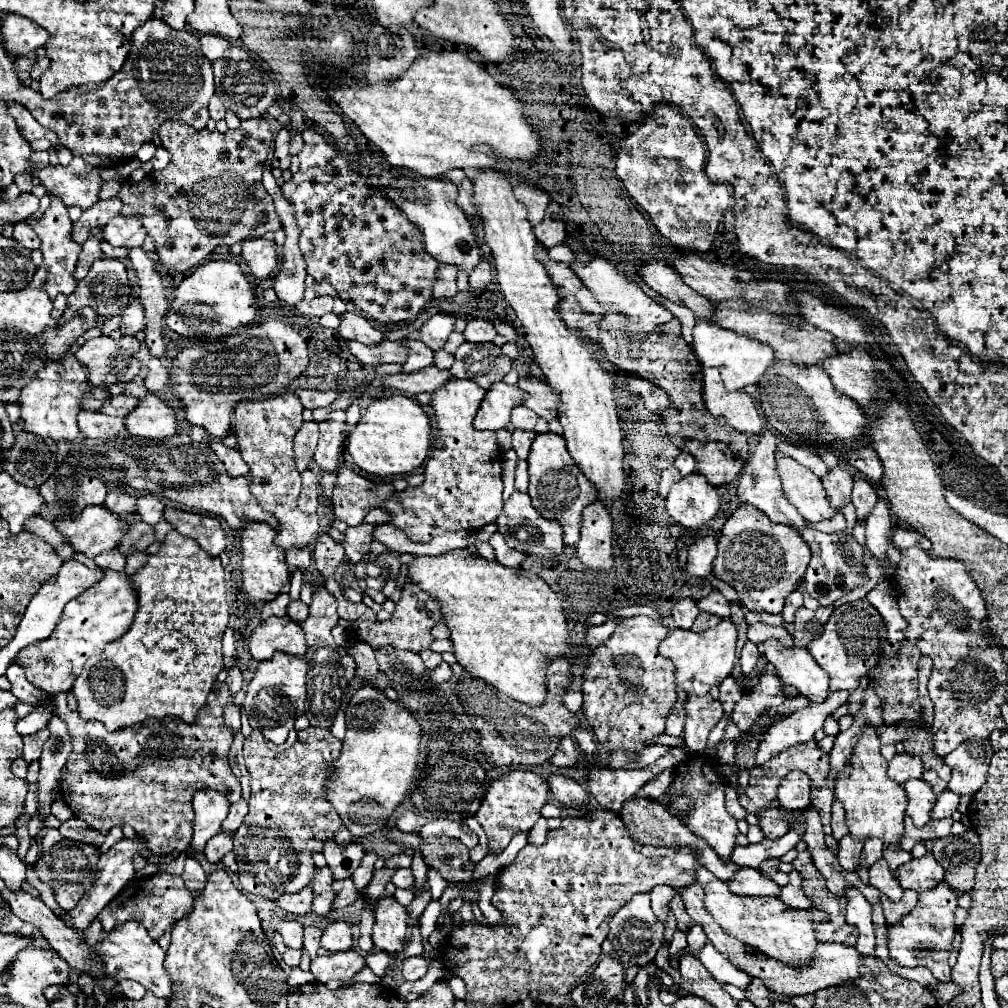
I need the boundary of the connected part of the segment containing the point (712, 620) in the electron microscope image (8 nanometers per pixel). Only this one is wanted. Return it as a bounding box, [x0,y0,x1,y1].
[692,612,720,632]

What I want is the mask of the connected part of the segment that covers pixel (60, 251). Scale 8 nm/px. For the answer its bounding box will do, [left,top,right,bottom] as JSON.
[26,196,80,300]

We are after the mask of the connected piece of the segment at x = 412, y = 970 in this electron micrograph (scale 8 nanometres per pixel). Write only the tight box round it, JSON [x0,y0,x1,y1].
[402,956,426,982]

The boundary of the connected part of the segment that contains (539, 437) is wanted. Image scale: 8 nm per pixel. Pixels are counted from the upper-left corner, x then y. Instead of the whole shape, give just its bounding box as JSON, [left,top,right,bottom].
[528,432,598,522]

